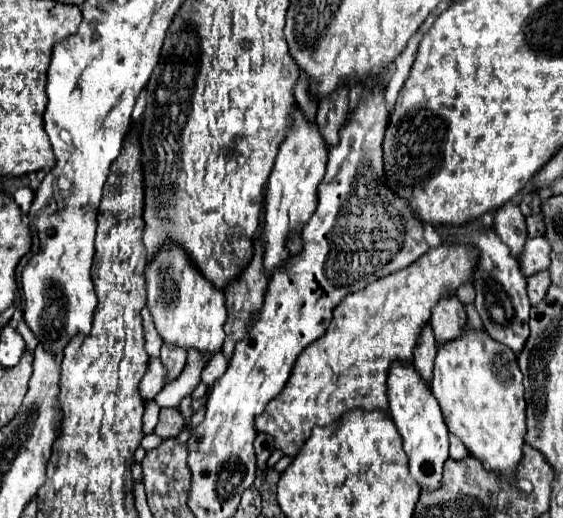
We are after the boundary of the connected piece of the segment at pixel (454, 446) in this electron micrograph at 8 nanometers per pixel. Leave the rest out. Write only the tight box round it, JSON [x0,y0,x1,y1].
[450,434,468,462]

